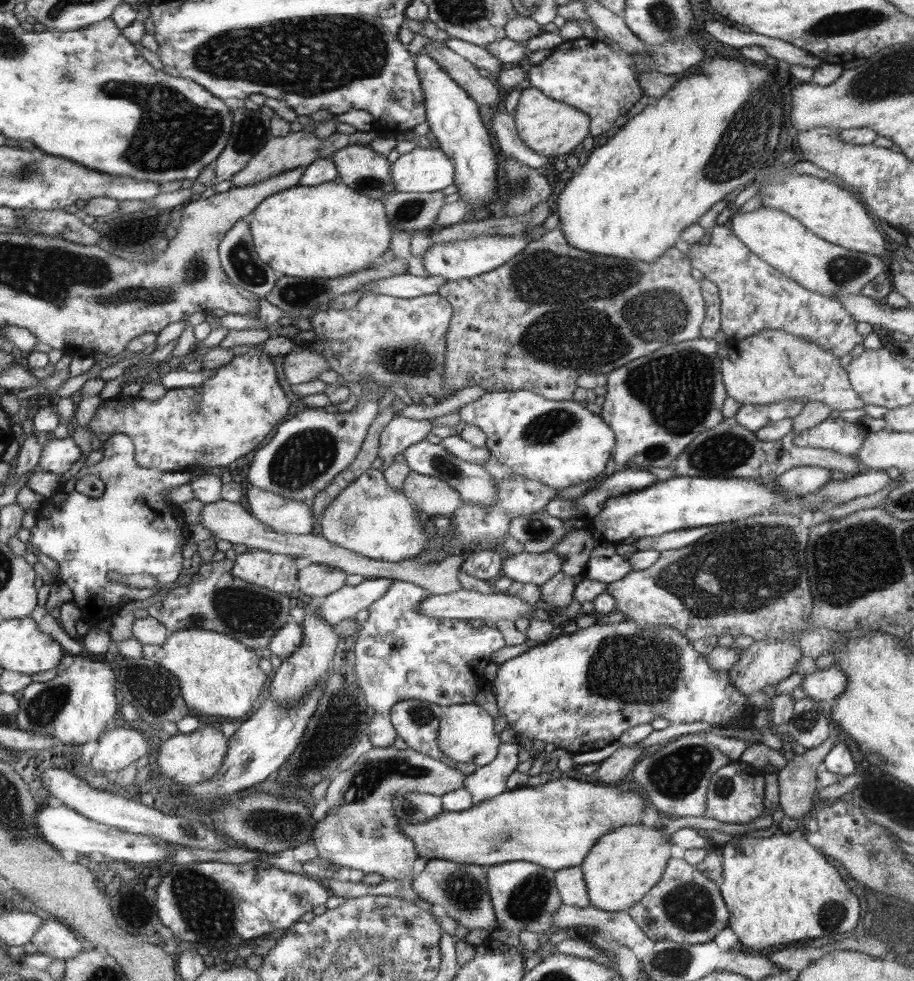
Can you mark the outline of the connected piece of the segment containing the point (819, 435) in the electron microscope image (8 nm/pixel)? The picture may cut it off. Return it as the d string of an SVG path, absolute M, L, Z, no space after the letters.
M828 417L820 424L798 432L793 438L794 445L828 450L855 457L864 447L867 438L863 426L847 422L842 417Z

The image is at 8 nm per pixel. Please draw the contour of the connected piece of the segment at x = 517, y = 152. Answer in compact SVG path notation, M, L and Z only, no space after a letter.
M496 109L494 112L491 131L494 132L494 138L505 156L516 158L524 165L535 168L542 173L545 171L549 157L536 154L523 143L516 130L513 116L508 114L505 109Z

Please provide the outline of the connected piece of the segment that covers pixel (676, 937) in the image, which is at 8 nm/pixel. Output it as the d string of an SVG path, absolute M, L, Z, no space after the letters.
M670 858L660 882L648 892L641 902L629 910L630 916L640 926L646 937L655 942L672 940L677 944L705 944L714 940L716 934L729 927L732 914L716 881L689 861Z

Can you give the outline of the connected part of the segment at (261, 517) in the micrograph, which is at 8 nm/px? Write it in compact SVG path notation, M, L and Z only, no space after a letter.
M250 487L246 492L246 508L252 516L256 517L262 525L282 534L310 534L314 530L314 513L312 513L312 500L282 499L280 496Z

